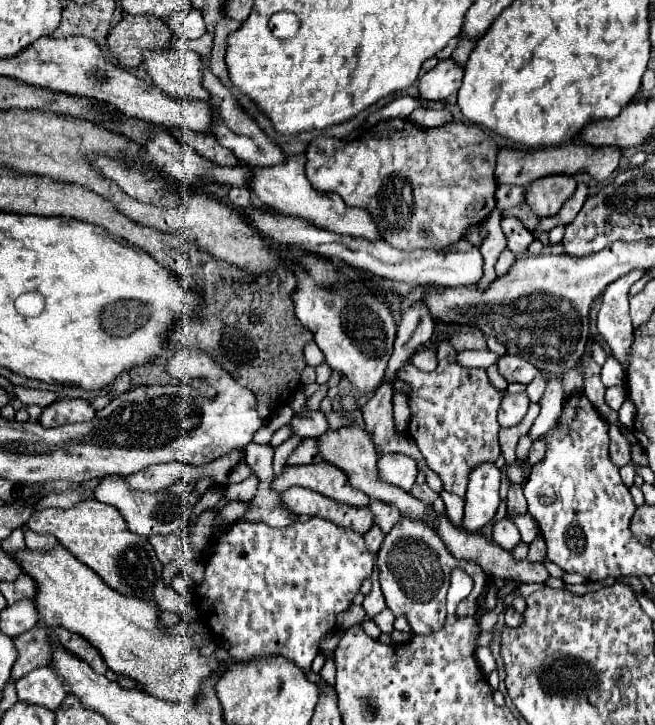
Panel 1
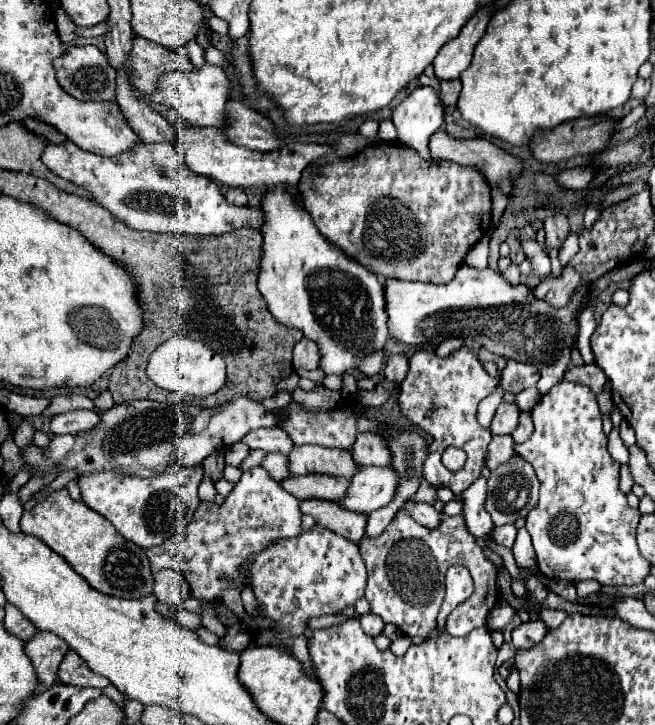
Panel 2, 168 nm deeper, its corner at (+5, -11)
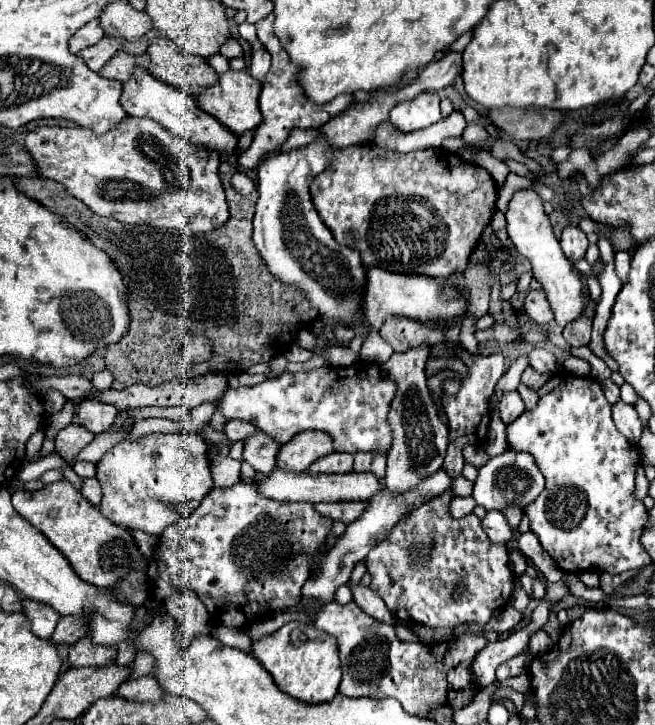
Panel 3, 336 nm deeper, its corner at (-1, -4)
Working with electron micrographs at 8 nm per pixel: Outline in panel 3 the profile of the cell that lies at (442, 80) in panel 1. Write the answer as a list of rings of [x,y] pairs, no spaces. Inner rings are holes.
[[[424,92],[412,102],[402,102],[390,112],[390,124],[398,128],[398,132],[416,132],[434,122],[440,116],[440,98],[434,92]]]

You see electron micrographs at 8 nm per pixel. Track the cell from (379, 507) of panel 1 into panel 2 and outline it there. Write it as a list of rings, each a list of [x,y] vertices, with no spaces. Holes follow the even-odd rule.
[[[408,501],[404,507],[400,507],[400,511],[408,511],[408,515],[412,515],[412,519],[416,519],[420,525],[424,527],[436,527],[440,523],[442,513],[436,511],[432,505],[428,503],[420,503],[420,501]]]

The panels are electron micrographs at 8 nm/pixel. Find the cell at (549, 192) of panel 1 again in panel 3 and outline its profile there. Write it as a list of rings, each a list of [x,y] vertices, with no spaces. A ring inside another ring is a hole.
[[[568,226],[568,228],[564,228],[564,232],[560,236],[560,246],[562,246],[564,256],[574,264],[584,258],[586,248],[588,248],[588,238],[578,226]]]

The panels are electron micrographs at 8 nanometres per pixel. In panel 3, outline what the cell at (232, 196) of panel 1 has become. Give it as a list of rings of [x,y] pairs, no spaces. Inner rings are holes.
[[[236,172],[236,174],[232,176],[232,186],[234,186],[234,190],[236,190],[238,194],[250,194],[250,192],[256,188],[254,180],[252,180],[250,176],[246,176],[244,172]]]

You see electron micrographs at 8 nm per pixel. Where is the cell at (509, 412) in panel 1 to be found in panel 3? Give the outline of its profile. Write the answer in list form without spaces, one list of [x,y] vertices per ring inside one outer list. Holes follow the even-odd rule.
[[[518,390],[506,392],[506,394],[500,398],[500,418],[502,418],[504,424],[514,422],[522,412],[524,412],[524,402],[522,402]]]

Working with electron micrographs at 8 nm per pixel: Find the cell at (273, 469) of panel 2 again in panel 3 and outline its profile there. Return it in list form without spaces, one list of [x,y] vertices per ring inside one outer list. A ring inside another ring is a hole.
[[[256,432],[254,436],[248,436],[244,442],[244,460],[252,464],[252,468],[258,472],[258,474],[268,474],[274,470],[274,460],[276,460],[276,454],[280,450],[280,444],[266,436],[264,432]]]

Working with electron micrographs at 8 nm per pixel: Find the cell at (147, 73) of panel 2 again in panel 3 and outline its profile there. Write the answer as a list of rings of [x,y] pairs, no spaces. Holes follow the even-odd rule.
[[[154,38],[148,46],[150,66],[148,70],[154,74],[154,78],[188,90],[194,86],[208,88],[208,84],[218,82],[218,74],[210,68],[206,60],[200,60],[200,56],[182,52],[172,40],[168,38]]]

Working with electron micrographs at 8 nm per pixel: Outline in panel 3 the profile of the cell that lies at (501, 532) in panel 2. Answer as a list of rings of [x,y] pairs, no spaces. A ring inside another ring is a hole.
[[[506,506],[506,508],[502,510],[502,514],[506,516],[508,524],[510,524],[514,530],[518,530],[518,524],[520,524],[520,518],[522,518],[522,510],[520,510],[518,506]]]

